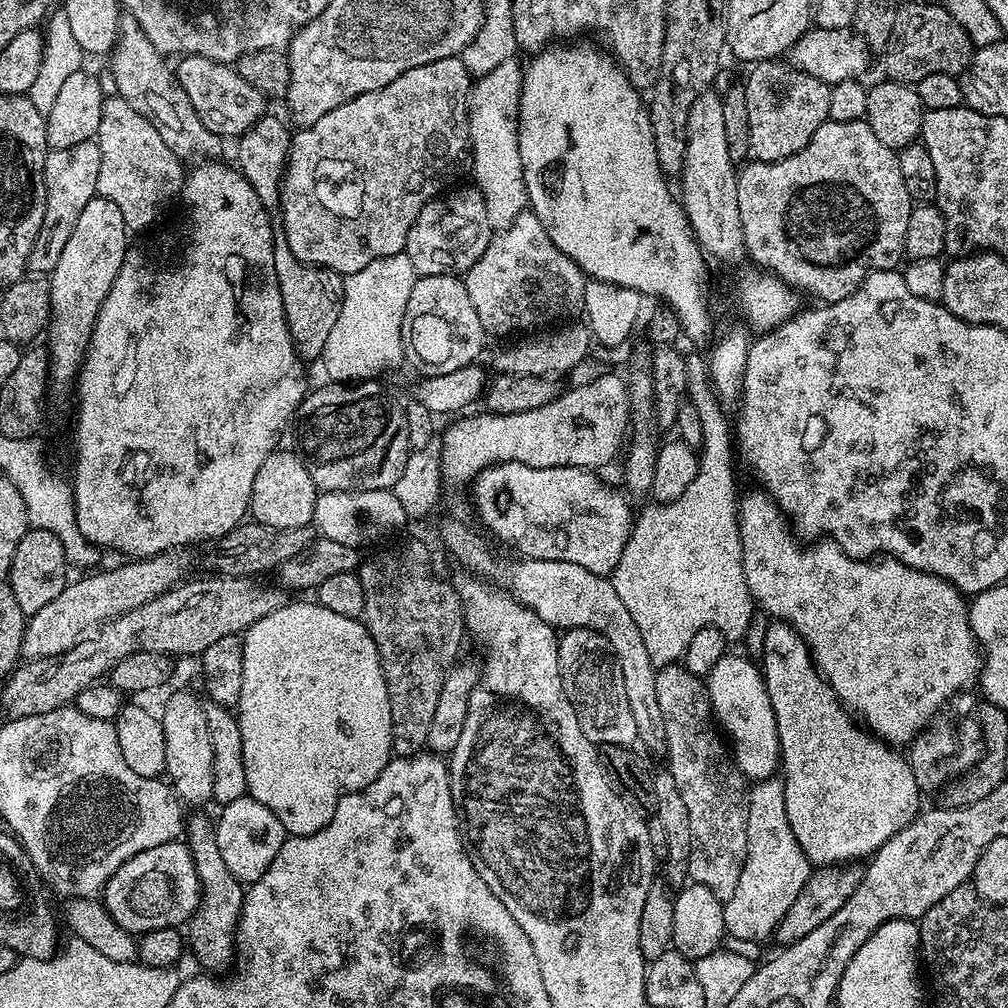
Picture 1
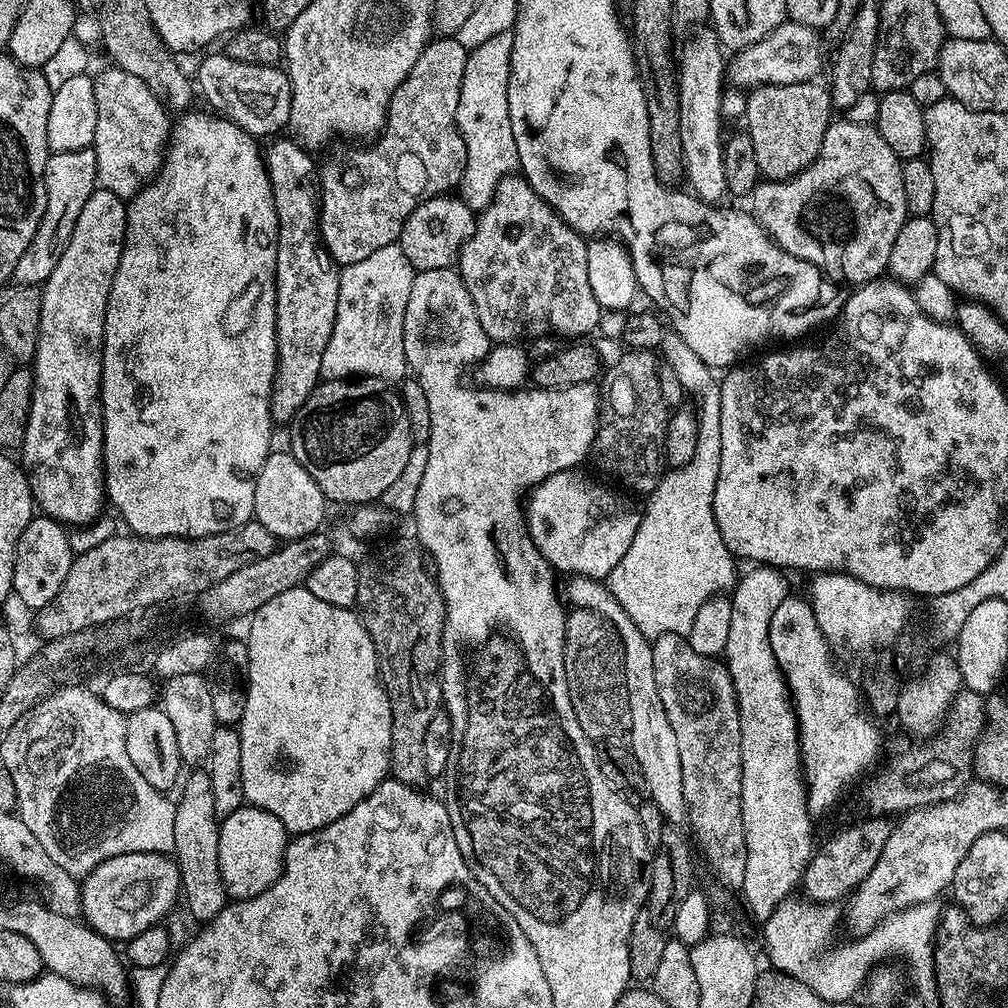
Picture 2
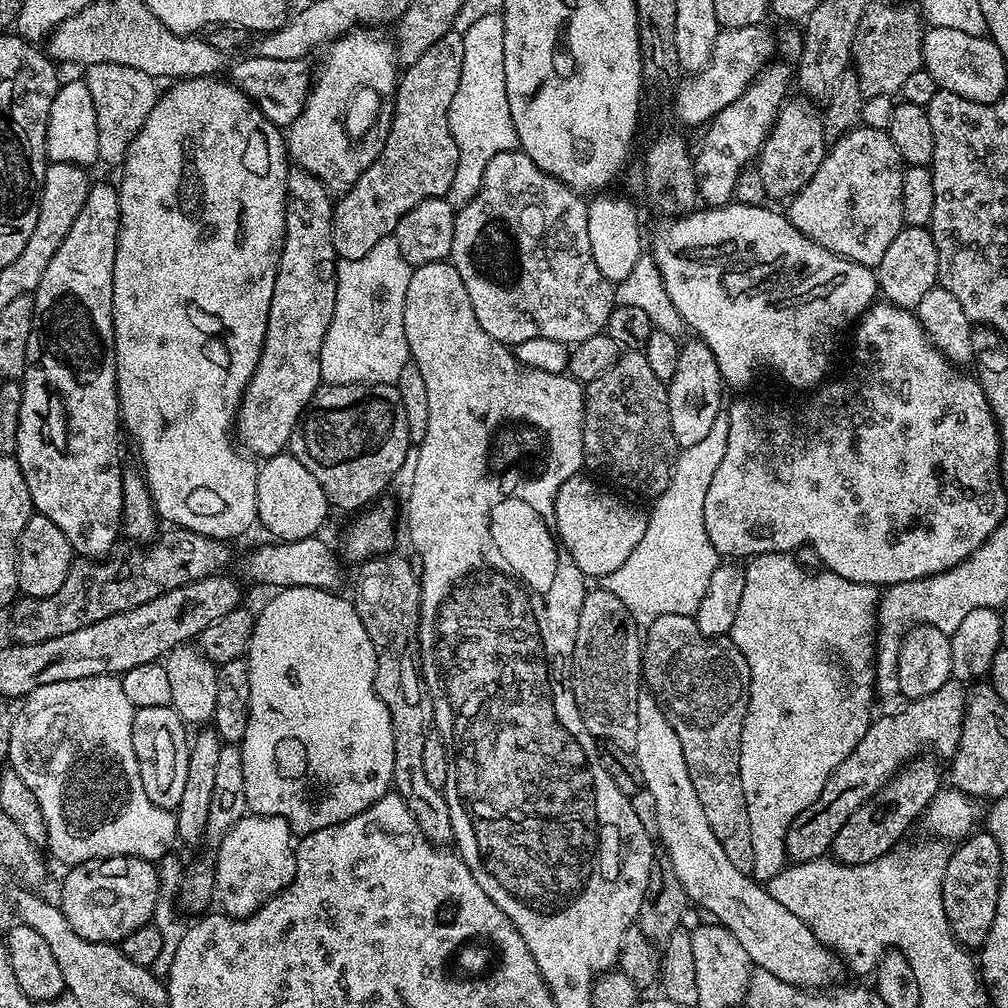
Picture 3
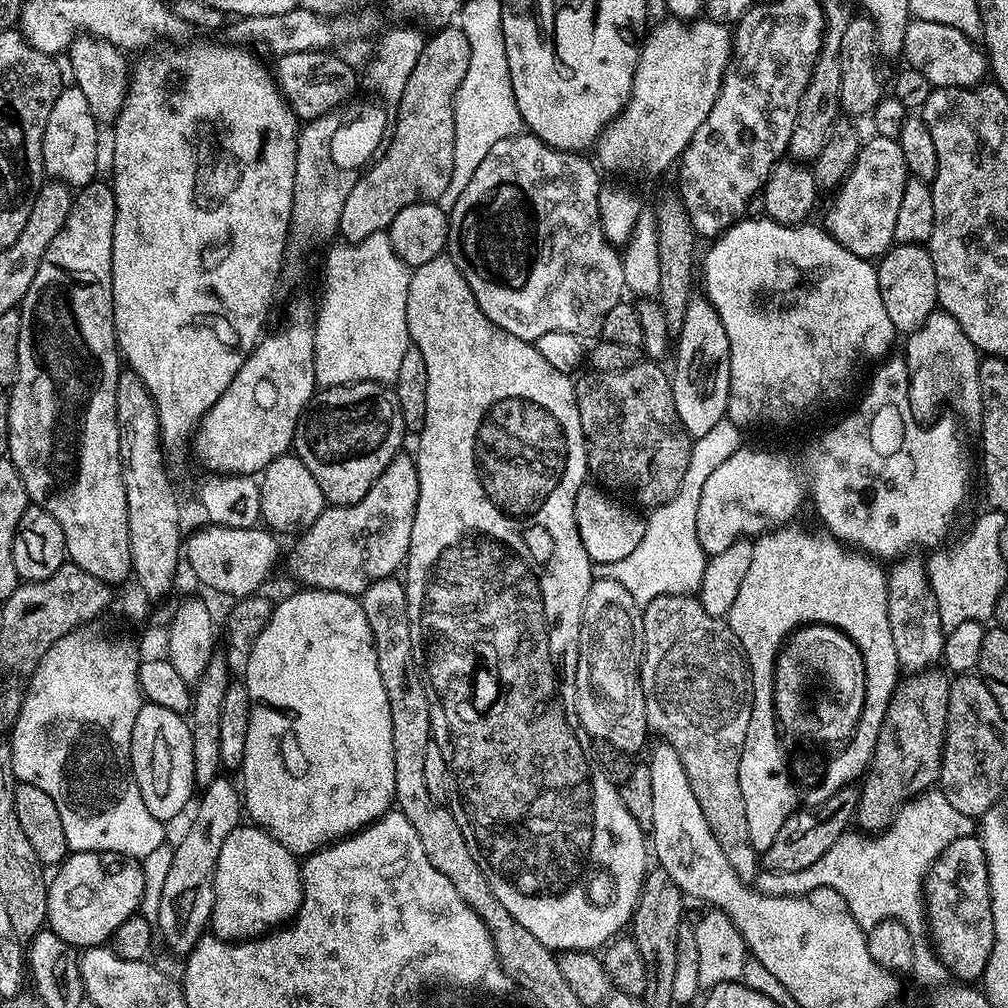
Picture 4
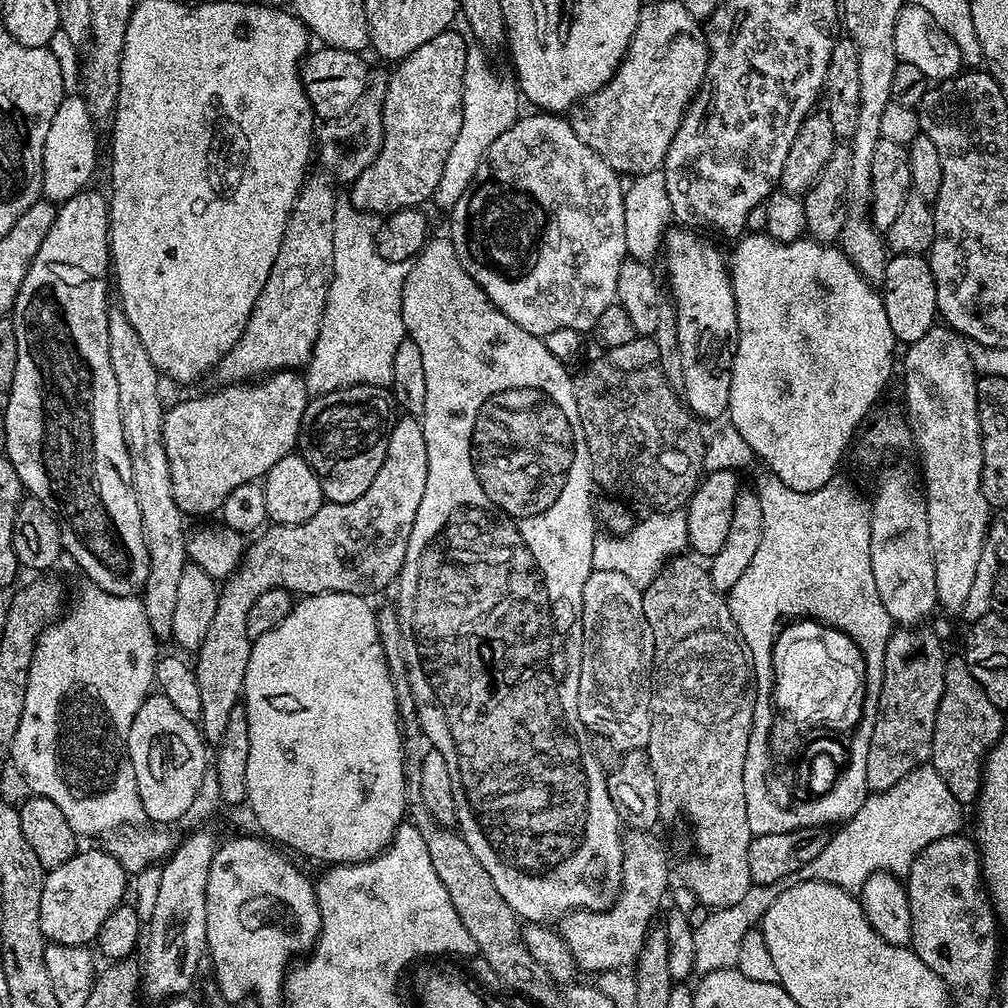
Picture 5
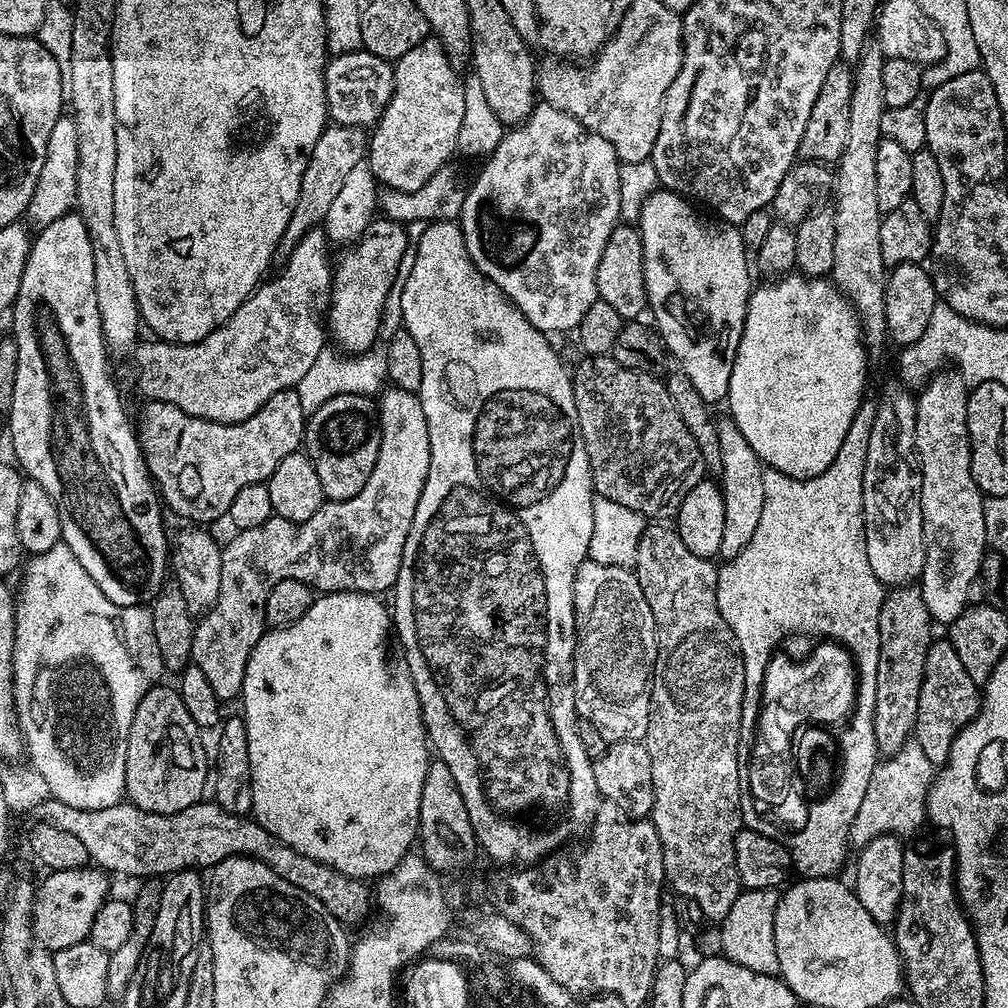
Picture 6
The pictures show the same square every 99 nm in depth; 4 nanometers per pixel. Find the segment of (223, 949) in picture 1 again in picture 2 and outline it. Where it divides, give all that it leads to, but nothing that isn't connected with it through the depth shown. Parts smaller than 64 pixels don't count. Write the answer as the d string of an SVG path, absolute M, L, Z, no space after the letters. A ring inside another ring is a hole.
M192 770L183 777L174 803L174 846L170 849L178 870L182 889L182 904L196 922L210 922L224 909L229 894L224 888L218 866L218 834L221 817L214 810L214 790L207 771Z

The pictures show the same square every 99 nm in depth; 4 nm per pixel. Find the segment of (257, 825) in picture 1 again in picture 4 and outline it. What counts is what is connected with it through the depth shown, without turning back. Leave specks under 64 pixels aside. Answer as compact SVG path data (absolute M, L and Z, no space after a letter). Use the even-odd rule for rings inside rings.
M235 828L218 854L211 935L219 940L250 940L289 923L302 902L300 865L301 861L263 828Z

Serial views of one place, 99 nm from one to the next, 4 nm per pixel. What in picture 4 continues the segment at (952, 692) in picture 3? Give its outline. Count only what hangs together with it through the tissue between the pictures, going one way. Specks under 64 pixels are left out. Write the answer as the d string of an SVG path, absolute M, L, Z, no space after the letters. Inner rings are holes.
M847 786L839 789L832 797L819 801L813 808L790 814L786 822L782 822L782 830L778 830L772 845L762 853L762 868L766 871L796 871L813 865L838 841L840 835L849 831L858 801L859 791Z

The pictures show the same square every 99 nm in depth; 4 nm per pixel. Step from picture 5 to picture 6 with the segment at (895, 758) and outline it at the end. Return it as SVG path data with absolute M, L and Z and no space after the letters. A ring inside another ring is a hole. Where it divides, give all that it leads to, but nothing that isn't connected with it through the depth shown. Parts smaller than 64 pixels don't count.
M906 584L903 588L893 588L882 602L882 614L878 618L880 649L878 650L878 686L874 690L874 738L881 757L898 754L908 741L913 739L918 718L918 696L922 694L922 680L926 670L926 656L934 639L934 621L926 602L922 602L922 590L916 584Z

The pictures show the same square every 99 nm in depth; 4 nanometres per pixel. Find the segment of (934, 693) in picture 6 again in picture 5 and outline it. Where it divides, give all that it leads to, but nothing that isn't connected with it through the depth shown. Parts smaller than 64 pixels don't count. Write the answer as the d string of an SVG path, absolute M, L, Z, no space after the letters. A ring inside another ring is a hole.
M956 654L953 660L951 657L944 666L944 689L942 700L938 702L938 714L934 718L930 764L942 776L947 789L961 806L967 806L968 803L971 805L979 797L980 781L984 775L984 758L996 745L1000 735L1006 731L1004 716L1005 713L996 708L990 698L986 698L986 690L982 690L974 674L970 674L970 666L966 666L963 655Z

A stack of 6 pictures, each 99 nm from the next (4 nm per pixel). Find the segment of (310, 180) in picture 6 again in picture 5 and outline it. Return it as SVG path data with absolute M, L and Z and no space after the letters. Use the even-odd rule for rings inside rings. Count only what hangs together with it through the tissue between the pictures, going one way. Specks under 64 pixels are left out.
M373 79L362 94L362 98L358 98L358 102L345 116L337 120L327 121L321 132L319 129L318 156L321 156L336 171L337 177L335 176L335 179L337 181L340 179L351 182L358 179L368 169L370 162L374 162L384 137L382 114L384 113L387 86L387 79ZM347 144L356 144L356 149L353 152L346 153L345 156L340 156L340 148L346 147Z

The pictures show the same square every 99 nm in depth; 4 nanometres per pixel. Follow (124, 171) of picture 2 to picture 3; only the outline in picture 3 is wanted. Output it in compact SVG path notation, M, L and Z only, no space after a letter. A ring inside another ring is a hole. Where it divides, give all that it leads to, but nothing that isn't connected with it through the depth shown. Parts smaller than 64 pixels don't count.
M125 64L87 65L83 78L94 102L94 118L98 118L98 150L103 163L123 165L130 142L146 122L158 99L157 81L150 74Z

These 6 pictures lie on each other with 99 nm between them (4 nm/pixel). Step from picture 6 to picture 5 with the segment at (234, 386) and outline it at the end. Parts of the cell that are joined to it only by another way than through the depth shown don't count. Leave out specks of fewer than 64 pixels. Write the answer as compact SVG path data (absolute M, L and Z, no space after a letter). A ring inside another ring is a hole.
M312 175L305 179L288 219L282 246L278 246L278 258L274 258L274 266L270 266L270 278L266 278L266 286L262 286L258 302L254 302L254 310L246 322L246 330L242 330L242 338L238 338L235 346L222 357L214 369L214 376L221 380L221 385L255 382L265 376L271 376L274 372L300 370L312 357L322 326L326 294L330 290L334 274L334 210L338 197L332 189L333 181L329 180L324 176Z

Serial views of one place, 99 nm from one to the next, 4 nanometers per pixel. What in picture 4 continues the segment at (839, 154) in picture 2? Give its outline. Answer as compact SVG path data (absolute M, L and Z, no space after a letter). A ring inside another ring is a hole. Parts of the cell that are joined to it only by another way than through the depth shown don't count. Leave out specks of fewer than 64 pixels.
M873 135L860 145L854 166L848 177L835 189L832 205L828 208L826 231L846 250L865 258L879 258L893 247L894 221L902 202L902 190L910 179L906 158L902 158L899 139Z

